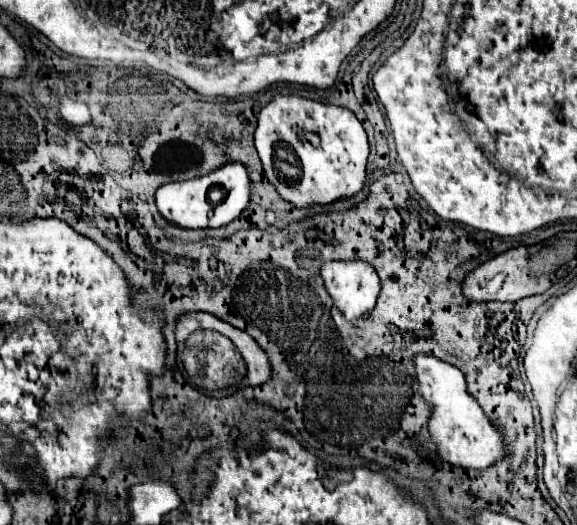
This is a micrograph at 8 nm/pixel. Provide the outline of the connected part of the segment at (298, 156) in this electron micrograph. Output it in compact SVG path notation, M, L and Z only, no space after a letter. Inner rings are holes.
M279 94L259 112L257 122L255 148L263 162L265 176L293 206L329 204L353 196L363 188L369 142L361 122L349 108ZM301 132L317 134L321 138L319 146L301 138Z

